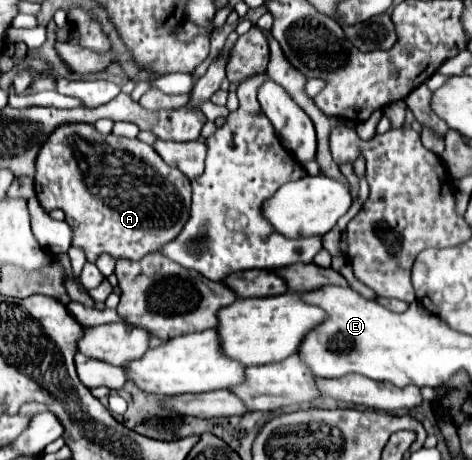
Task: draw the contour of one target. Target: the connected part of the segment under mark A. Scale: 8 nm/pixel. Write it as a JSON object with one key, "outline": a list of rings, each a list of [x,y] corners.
{"outline":[[[70,123],[58,127],[40,149],[36,161],[36,195],[46,211],[62,209],[66,213],[64,221],[72,229],[72,245],[84,249],[88,261],[94,263],[102,253],[116,259],[142,259],[152,251],[160,251],[188,221],[192,187],[180,169],[164,163],[162,157],[140,139],[102,135],[94,125]]]}

